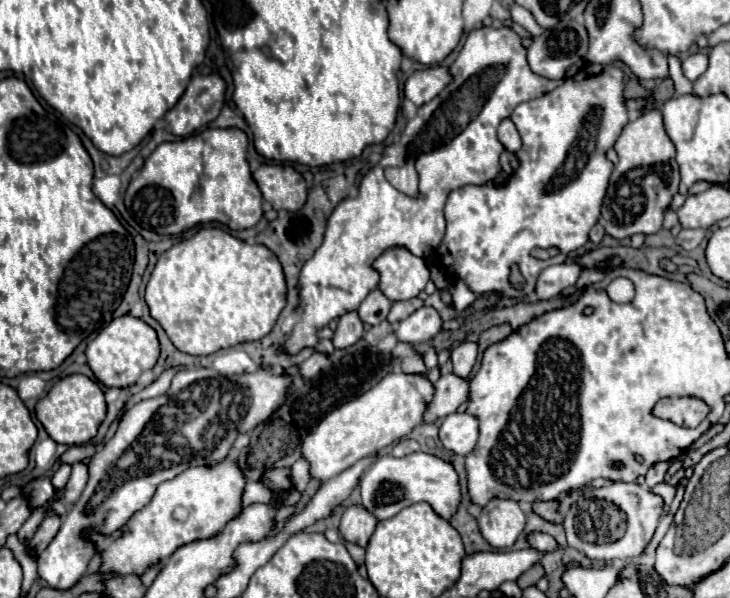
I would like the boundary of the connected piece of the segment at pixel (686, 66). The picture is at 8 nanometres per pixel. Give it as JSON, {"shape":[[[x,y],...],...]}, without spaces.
{"shape":[[[696,52],[696,54],[690,54],[682,60],[682,72],[688,80],[696,80],[700,74],[704,74],[708,68],[708,54],[706,52]]]}

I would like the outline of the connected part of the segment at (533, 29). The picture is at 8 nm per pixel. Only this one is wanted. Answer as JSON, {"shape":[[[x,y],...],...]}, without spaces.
{"shape":[[[514,4],[514,6],[510,8],[510,14],[512,14],[512,20],[514,20],[516,24],[520,24],[522,28],[526,28],[532,36],[540,36],[540,34],[542,34],[542,28],[536,24],[534,16],[532,16],[526,8]]]}

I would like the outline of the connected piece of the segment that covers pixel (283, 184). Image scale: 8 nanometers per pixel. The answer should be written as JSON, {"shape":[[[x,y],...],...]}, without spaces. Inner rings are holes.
{"shape":[[[262,164],[254,180],[274,210],[300,210],[306,202],[306,182],[288,164]]]}

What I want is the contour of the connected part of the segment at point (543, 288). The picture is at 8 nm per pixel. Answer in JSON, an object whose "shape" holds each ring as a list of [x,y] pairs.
{"shape":[[[572,262],[572,264],[556,264],[556,266],[548,266],[536,284],[536,294],[540,300],[548,300],[558,296],[560,292],[564,292],[566,288],[572,288],[576,278],[580,276],[580,272],[584,270],[582,264]]]}

